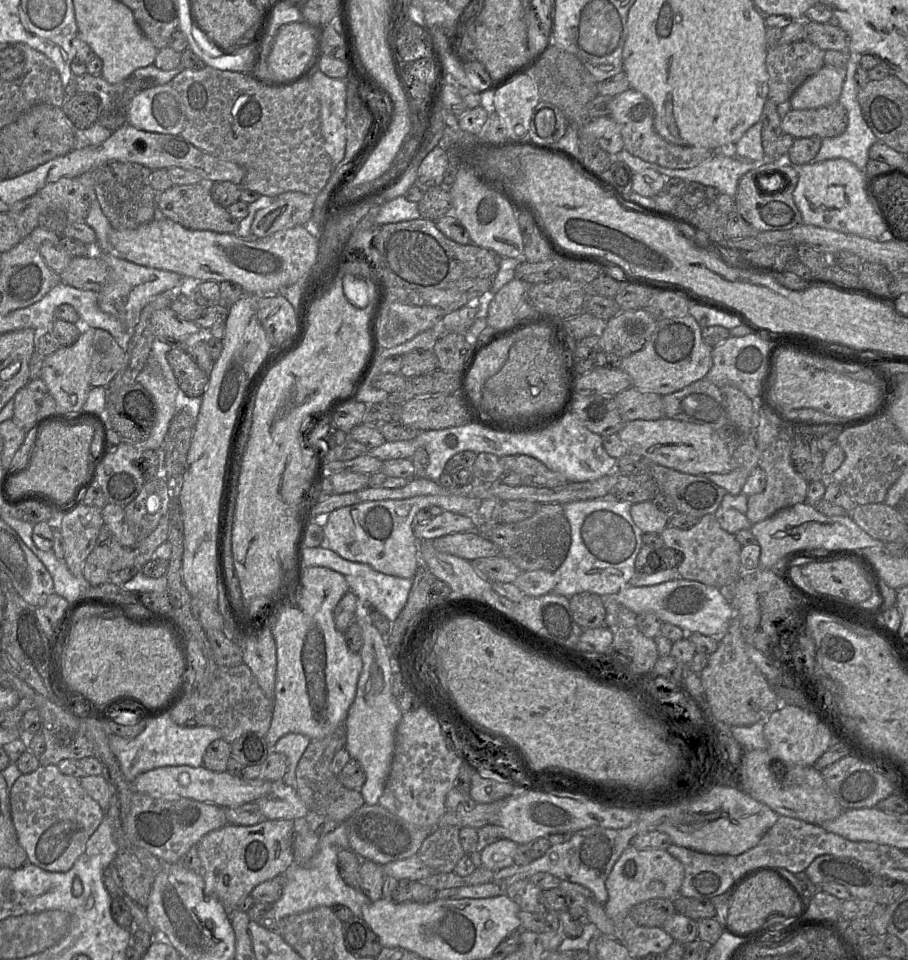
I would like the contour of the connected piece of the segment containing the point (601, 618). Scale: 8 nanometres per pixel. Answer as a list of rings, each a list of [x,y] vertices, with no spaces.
[[[589,592],[575,594],[569,598],[575,620],[582,629],[605,626],[604,598]]]

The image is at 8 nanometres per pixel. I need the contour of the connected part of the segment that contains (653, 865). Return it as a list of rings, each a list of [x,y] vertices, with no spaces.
[[[630,845],[623,851],[606,880],[608,899],[604,906],[607,916],[619,928],[620,942],[622,932],[636,925],[629,915],[632,907],[653,898],[674,900],[680,896],[684,875],[682,863],[667,850],[638,850]]]

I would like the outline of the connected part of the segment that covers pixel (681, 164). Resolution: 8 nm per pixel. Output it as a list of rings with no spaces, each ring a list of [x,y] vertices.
[[[632,88],[613,97],[609,116],[620,127],[624,149],[646,162],[670,169],[688,169],[700,165],[716,153],[707,148],[674,145],[662,138],[654,127],[652,103]]]

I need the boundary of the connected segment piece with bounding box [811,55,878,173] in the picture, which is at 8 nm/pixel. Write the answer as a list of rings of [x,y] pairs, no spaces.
[[[849,55],[849,61],[846,66],[846,77],[843,84],[840,103],[848,113],[848,125],[846,130],[839,136],[822,139],[821,148],[817,156],[811,162],[820,162],[829,159],[843,158],[852,162],[858,169],[865,173],[867,162],[869,161],[869,149],[878,141],[873,131],[865,121],[858,101],[859,84],[855,79],[855,73],[859,64],[858,55]]]

